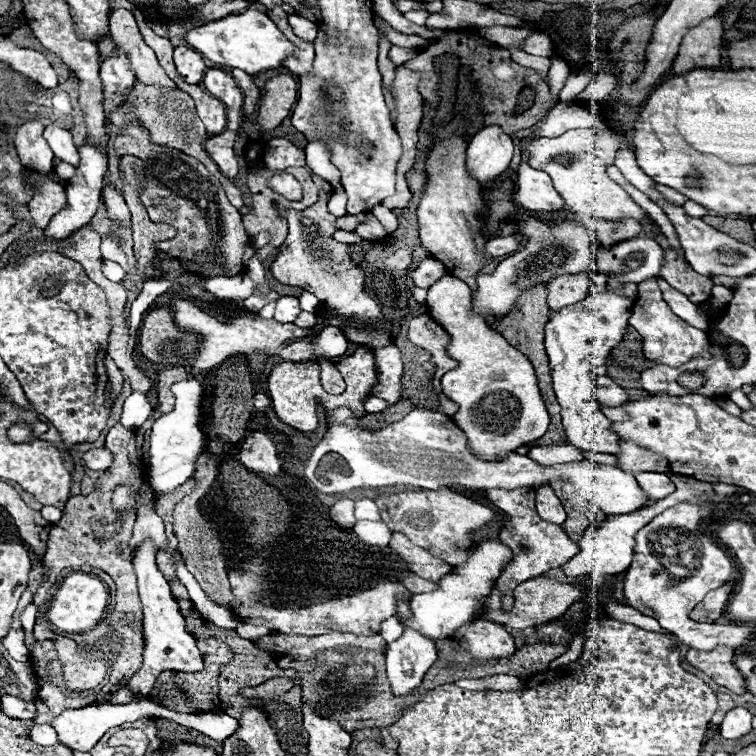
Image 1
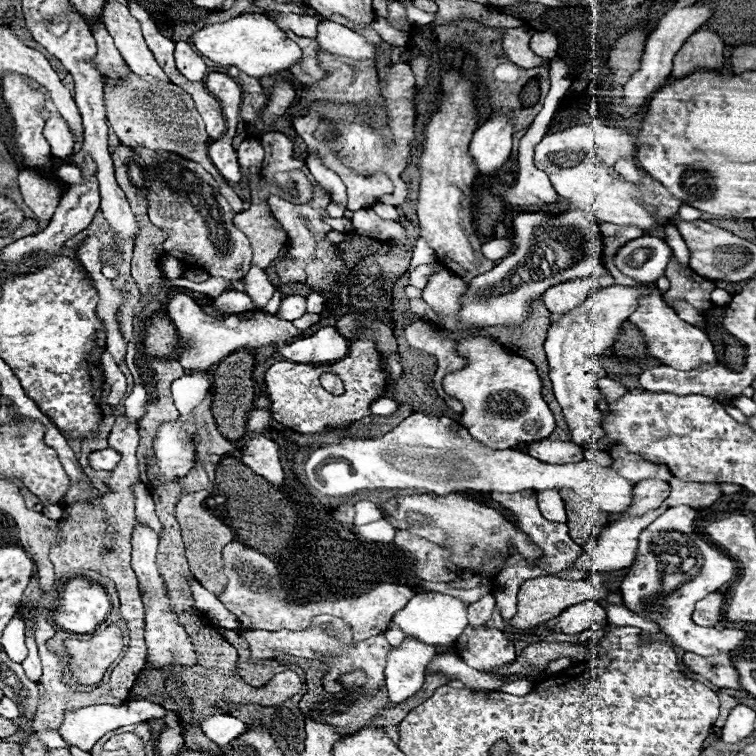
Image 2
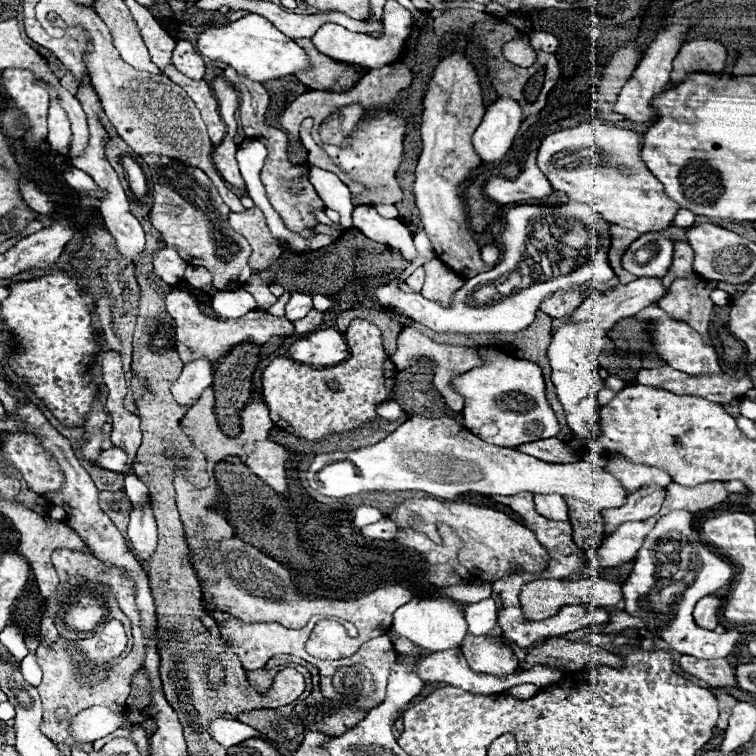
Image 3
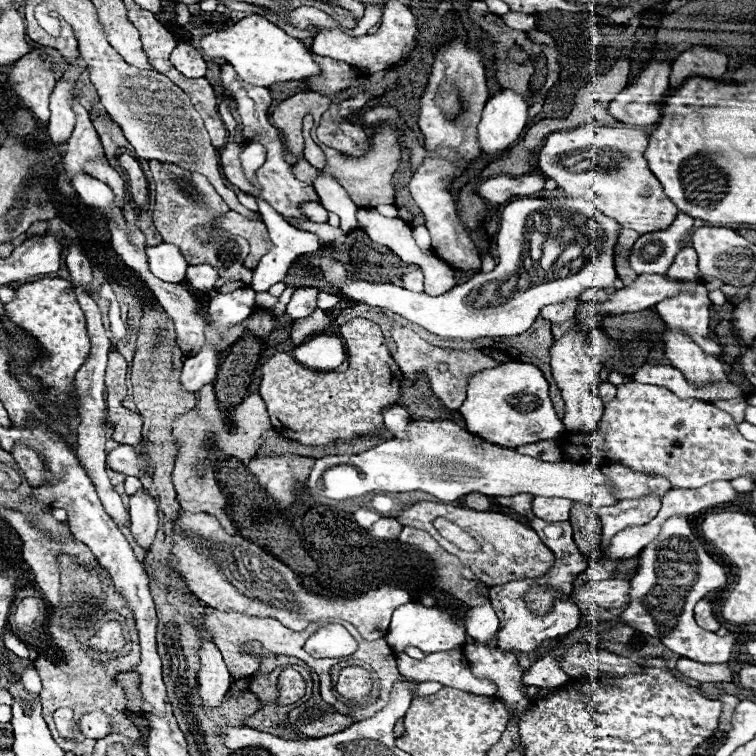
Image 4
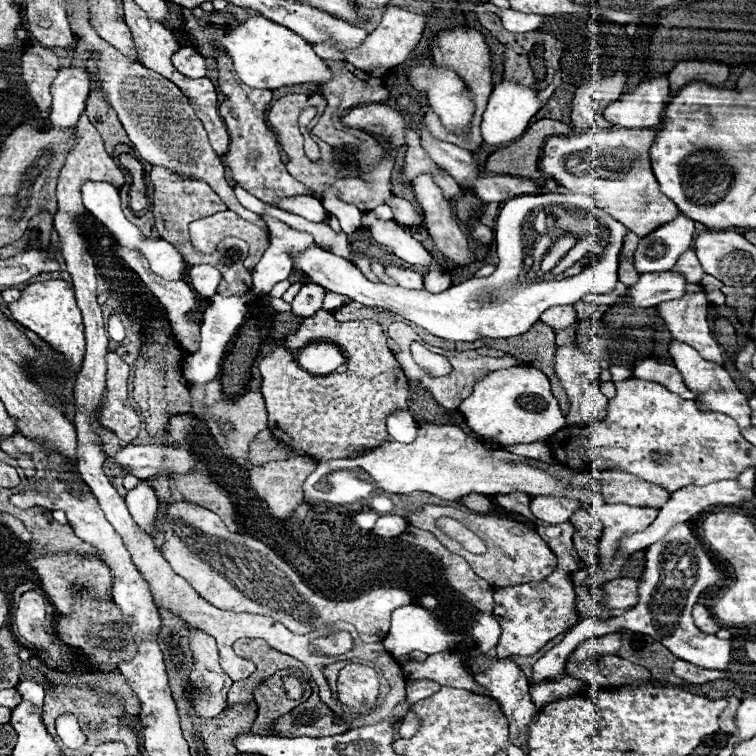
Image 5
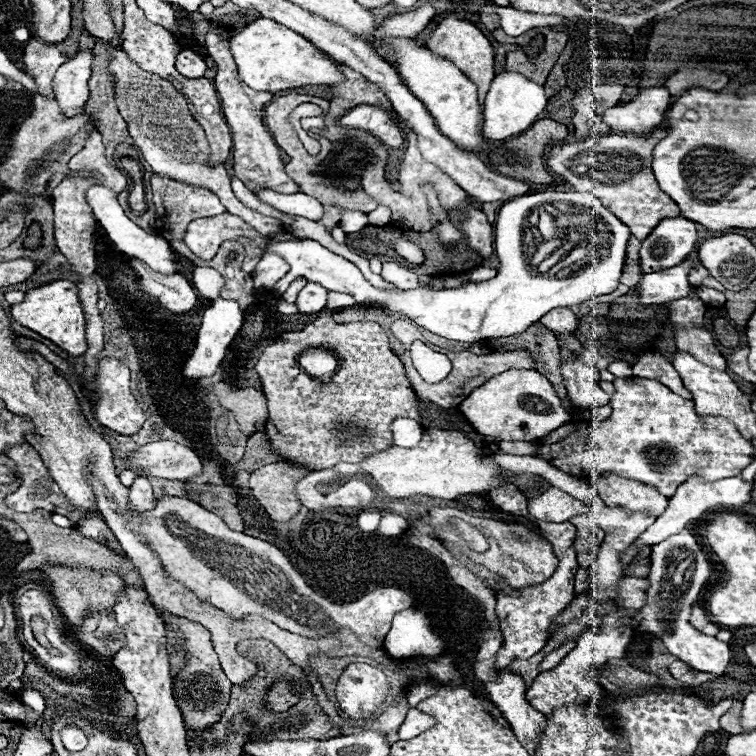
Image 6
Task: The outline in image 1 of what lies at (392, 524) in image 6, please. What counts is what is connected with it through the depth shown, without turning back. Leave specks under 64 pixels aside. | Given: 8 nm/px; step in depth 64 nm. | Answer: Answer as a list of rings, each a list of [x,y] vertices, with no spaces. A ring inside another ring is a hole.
[[[358,520],[352,528],[356,536],[368,544],[368,546],[386,546],[390,542],[390,528],[384,522],[370,522],[370,520]]]

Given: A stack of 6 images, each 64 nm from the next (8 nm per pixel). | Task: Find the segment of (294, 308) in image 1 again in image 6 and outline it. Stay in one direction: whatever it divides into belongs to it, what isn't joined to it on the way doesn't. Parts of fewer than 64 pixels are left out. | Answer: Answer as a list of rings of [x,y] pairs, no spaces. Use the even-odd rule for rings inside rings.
[[[306,284],[298,298],[296,298],[296,306],[300,314],[316,314],[326,306],[326,288],[322,288],[320,284]]]

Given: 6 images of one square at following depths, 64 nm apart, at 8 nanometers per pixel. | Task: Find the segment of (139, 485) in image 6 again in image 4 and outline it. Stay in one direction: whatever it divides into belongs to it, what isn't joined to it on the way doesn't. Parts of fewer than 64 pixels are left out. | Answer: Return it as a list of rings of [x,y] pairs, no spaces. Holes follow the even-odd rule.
[[[140,490],[138,494],[130,496],[130,534],[132,540],[140,548],[150,548],[152,540],[156,536],[158,528],[158,510],[154,498],[146,492]]]

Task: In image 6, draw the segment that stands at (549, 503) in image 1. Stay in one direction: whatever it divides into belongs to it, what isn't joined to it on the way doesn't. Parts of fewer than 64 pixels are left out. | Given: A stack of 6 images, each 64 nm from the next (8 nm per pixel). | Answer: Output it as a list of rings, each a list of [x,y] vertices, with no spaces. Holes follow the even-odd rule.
[[[548,486],[546,492],[538,492],[528,498],[528,510],[532,516],[544,522],[566,522],[572,516],[588,512],[587,506],[580,500],[554,486]]]

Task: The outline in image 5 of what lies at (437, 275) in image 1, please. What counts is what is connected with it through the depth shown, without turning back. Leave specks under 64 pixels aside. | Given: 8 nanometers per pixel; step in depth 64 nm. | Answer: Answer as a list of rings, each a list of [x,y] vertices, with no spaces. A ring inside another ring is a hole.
[[[386,266],[386,274],[390,278],[394,278],[398,282],[398,286],[402,286],[402,288],[410,288],[410,290],[422,288],[422,274],[420,272],[402,270],[402,268],[396,268],[396,266]]]

